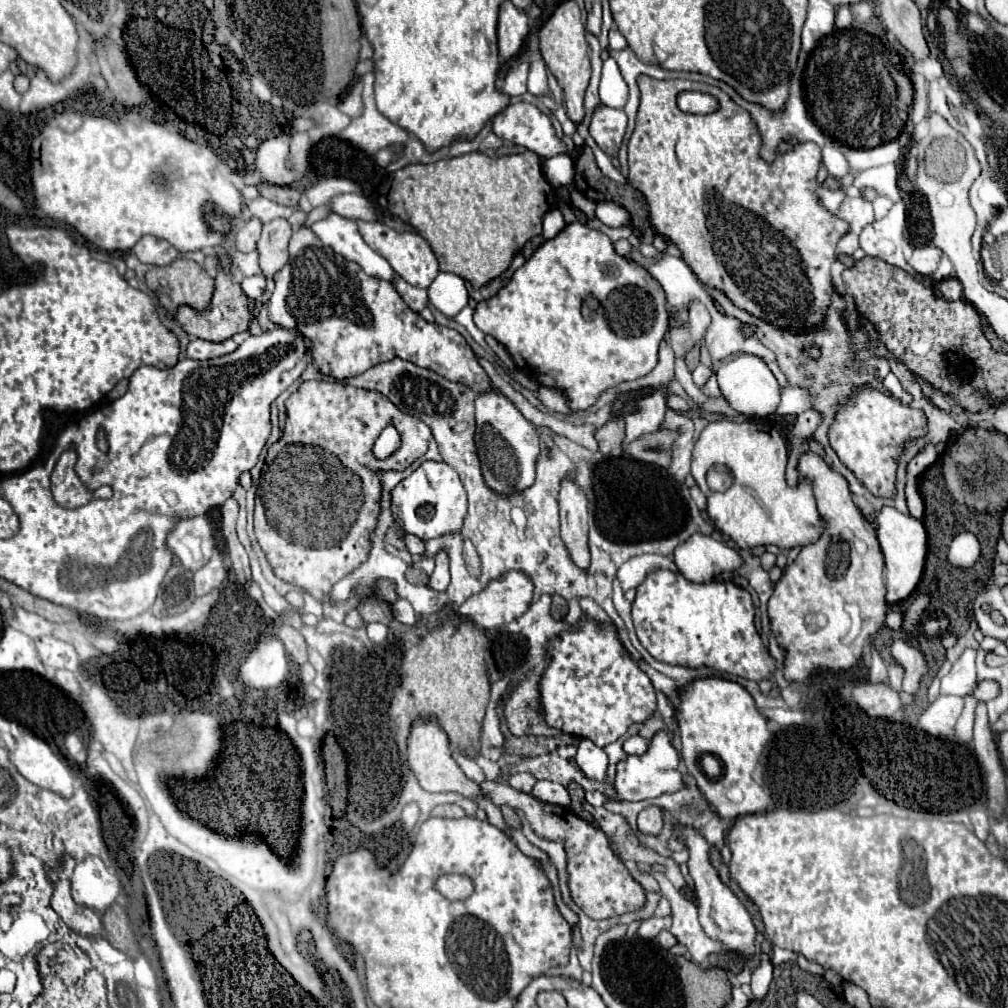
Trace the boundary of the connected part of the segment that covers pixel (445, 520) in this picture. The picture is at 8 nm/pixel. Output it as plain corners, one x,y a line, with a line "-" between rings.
425,460
411,476
401,480
391,492
391,510
399,526
407,528
409,534
415,534
423,540
437,538
461,528
461,518
465,514
467,496
459,484
457,472
449,466
443,466
435,460

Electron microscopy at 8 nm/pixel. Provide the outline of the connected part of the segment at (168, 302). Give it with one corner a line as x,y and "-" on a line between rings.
177,258
163,268
153,266
145,282
169,312
175,312
181,304
205,310
215,292
215,280
189,258

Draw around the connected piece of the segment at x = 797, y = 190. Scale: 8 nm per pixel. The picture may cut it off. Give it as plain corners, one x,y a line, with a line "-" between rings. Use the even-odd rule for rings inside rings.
641,76
637,78
639,90
641,90
641,104
639,104
639,112
637,112
637,126
631,134
629,140
629,180
631,184
641,190
647,198
647,206
651,210
651,222
655,226
655,230
665,236
667,240
671,240
673,244
677,244
677,248
683,254
683,260
689,264
689,268
697,274
697,278
709,286
709,288
719,288
723,290
733,304
737,304
739,308
745,308
747,312
751,312
753,316
759,316
775,326
787,326
791,330
799,330
799,332
807,332
807,328
811,324
821,324
823,322
823,312
831,302
831,294
833,294
833,282
831,282
831,262
835,260
835,246
839,242
839,238
847,232
847,222
835,218
829,210
821,208
815,196
815,188
817,188
817,170
821,166
821,148
813,142
801,142
799,146
795,146
791,152
787,154
777,154
773,164
767,164
759,158
759,144
761,138
757,134
757,128
753,124
753,120
749,118
749,114
739,108
737,104
733,104
729,100
727,94
723,94
719,88
715,86
707,86
701,82
691,82
691,80
653,80
649,76
-
681,92
705,92
709,96
713,96
719,106
715,112
709,114
689,114
679,110
677,106
677,96
-
773,194
781,194
781,202
777,204
775,210
767,208
767,202
773,200

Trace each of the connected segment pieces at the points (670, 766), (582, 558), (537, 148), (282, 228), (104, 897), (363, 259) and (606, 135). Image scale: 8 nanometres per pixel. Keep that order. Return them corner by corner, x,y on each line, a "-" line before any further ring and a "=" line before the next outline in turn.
663,730
655,732
645,754
627,756
625,762
617,764
617,778
615,778
617,798
619,800
649,800
649,798
657,798
661,794
673,794
681,788
685,788
687,786
687,782
685,782
687,774
679,772
679,768
677,768
679,762
681,762
679,752
671,744
669,736
=
563,478
559,488
561,538
579,568
589,566
587,548
587,492
575,480
=
513,102
501,110
493,118
493,134
525,146
541,158
565,152
565,144
555,136
549,116
531,102
=
277,218
263,224
263,232
257,242
257,252
259,252
259,266
267,280
271,280
275,272
279,272
289,260
287,242
291,238
291,232
293,228
285,218
=
87,856
75,866
71,876
71,894
77,904
103,912
115,902
119,892
119,878
105,868
99,856
=
329,214
327,218
315,222
311,230
321,238
325,246
333,248
335,254
341,254
345,260
357,262
369,276
381,280
391,280
395,276
387,260
365,244
353,220
341,218
339,214
=
599,104
593,112
589,134
593,136
597,146
605,150
605,154
617,156
625,136
625,128
627,128
627,114
623,110

